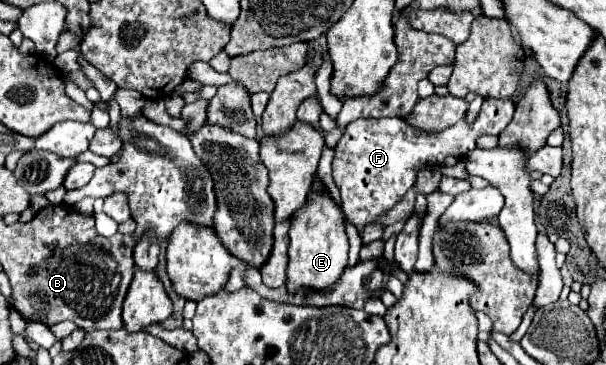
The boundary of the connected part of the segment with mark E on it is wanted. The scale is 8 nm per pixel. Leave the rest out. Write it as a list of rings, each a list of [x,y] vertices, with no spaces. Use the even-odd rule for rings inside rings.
[[[321,184],[319,192],[313,188],[309,190],[307,202],[295,212],[295,218],[291,218],[289,238],[291,238],[289,268],[287,268],[287,284],[285,284],[289,292],[295,292],[299,286],[323,290],[339,280],[339,276],[347,266],[349,240],[345,232],[343,210],[331,198],[325,184]]]

